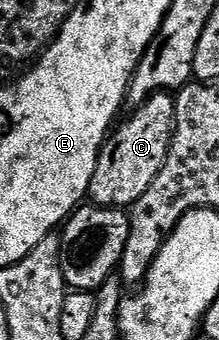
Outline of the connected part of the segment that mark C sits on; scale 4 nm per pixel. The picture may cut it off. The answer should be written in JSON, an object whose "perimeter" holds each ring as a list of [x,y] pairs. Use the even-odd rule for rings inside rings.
{"perimeter":[[[171,93],[155,94],[135,107],[133,118],[121,121],[104,139],[100,155],[90,180],[88,198],[97,206],[130,208],[154,184],[154,176],[162,172],[170,152],[172,133],[176,123],[176,100]]]}

